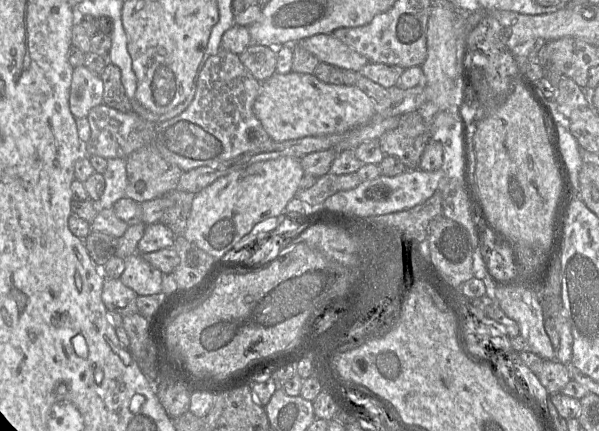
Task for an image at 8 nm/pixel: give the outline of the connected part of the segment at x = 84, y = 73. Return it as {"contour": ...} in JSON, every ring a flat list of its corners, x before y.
{"contour":[[85,65,73,69,69,93,69,107,78,119,87,117,90,110,103,103,104,84,100,76,92,73]]}

